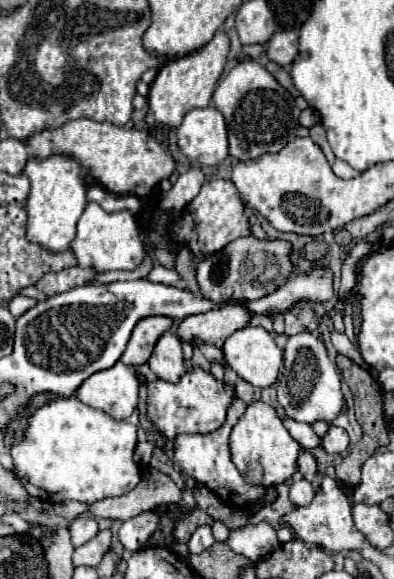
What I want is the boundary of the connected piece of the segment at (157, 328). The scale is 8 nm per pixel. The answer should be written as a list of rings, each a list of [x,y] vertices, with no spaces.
[[[150,316],[136,324],[132,338],[122,354],[122,362],[130,366],[142,366],[148,362],[156,340],[172,326],[172,318],[166,316]]]

